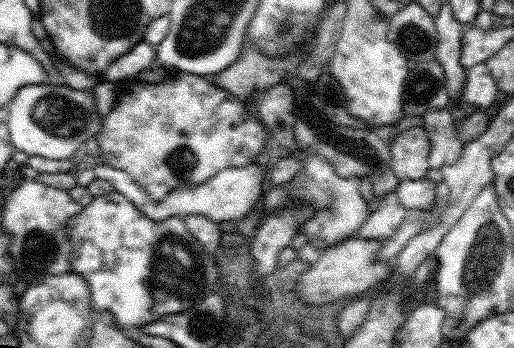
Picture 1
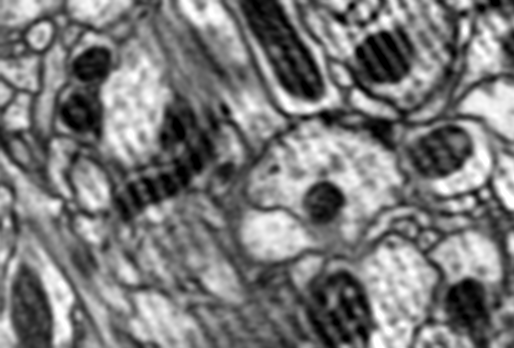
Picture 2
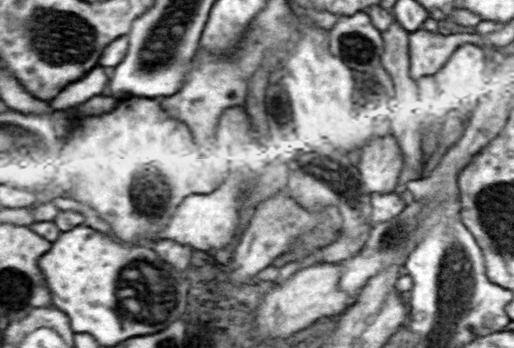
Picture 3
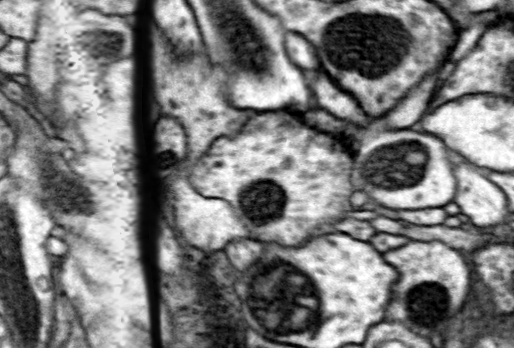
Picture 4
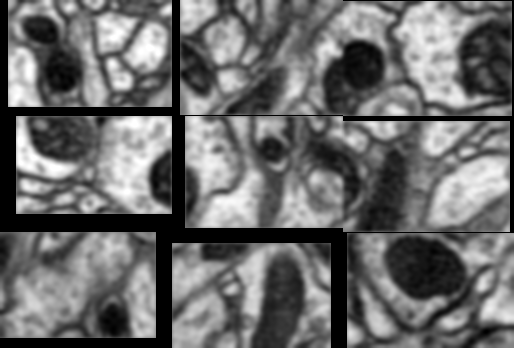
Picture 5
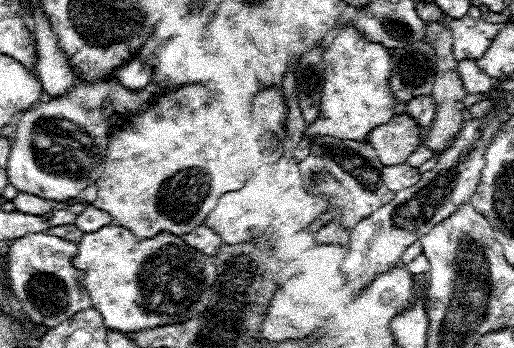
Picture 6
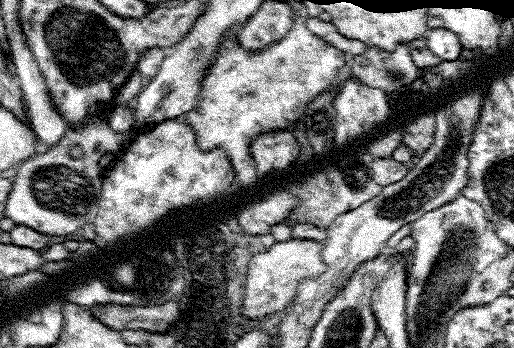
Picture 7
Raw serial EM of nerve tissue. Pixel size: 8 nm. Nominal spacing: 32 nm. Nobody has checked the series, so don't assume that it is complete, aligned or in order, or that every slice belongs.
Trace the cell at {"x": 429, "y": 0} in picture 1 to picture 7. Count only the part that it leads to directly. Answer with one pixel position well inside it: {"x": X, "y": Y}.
{"x": 425, "y": 59}

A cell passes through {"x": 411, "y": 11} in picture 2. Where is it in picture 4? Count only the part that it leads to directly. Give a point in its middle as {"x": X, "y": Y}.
{"x": 377, "y": 47}

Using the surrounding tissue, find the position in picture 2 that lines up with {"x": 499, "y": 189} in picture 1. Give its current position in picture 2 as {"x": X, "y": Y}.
{"x": 10, "y": 224}

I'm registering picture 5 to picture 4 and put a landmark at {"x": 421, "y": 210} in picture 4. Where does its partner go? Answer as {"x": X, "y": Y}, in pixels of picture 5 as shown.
{"x": 37, "y": 180}

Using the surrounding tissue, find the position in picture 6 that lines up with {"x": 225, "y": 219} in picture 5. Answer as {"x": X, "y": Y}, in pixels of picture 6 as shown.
{"x": 231, "y": 215}

